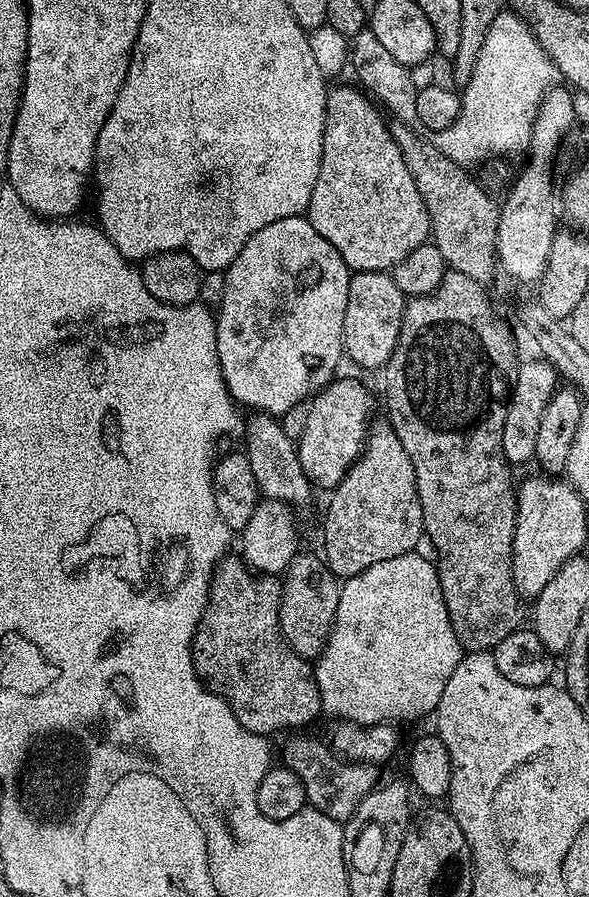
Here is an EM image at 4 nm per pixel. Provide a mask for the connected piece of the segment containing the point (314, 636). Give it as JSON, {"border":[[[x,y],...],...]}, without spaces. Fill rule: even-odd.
{"border":[[[307,550],[297,552],[290,566],[282,573],[280,586],[280,629],[286,642],[303,660],[315,661],[326,646],[328,636],[332,633],[334,618],[338,614],[338,598],[341,581],[335,576],[319,555],[311,556]]]}

